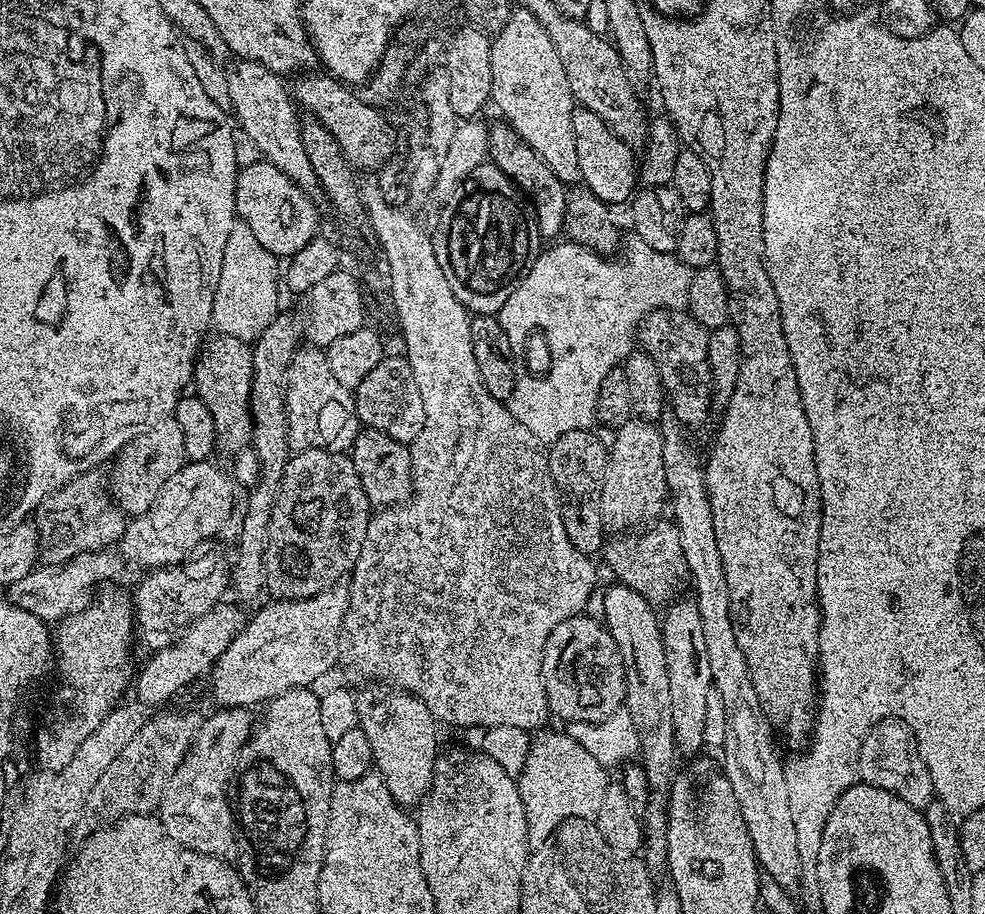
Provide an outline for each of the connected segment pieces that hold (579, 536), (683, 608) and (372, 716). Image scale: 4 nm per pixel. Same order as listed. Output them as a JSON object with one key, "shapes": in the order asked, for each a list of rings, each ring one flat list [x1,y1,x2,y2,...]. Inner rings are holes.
{"shapes":[[[570,430,570,434,562,434,562,438,551,441,550,451,547,453,552,480,562,497,560,513,566,526,566,534,572,545,585,554,599,553,606,543,602,482,608,469,608,448,605,441,603,444,594,433,592,430]],[[694,602,688,604,672,604,668,613,662,616,662,631,664,634,664,653,666,654,666,674,670,674,670,714,674,722,674,738,681,757,692,758,699,748,705,747,702,726,706,726,706,694,713,692,712,675,710,674,710,658,706,651,702,631,702,618,698,614,698,606]],[[372,682,361,692,355,693,356,697,356,722,366,734,366,742,370,742,370,750,374,757,375,771,384,780,384,785,390,790,392,797,401,806,419,805,432,785,432,774,436,765,438,747,436,748,436,727,438,721,430,714,430,710,421,700,403,688,395,687,387,682]]]}

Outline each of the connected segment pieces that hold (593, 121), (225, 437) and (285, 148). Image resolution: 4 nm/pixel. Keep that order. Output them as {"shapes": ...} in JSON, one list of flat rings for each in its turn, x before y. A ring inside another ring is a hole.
{"shapes":[[[577,107,573,111,572,125,574,126,574,138,578,150,580,180,583,181,586,188,608,206,620,204,623,200,624,203,631,201,638,188,638,160,637,157,636,160,632,157,635,156,633,149,629,148,626,142,622,142,622,138,618,138,614,134,614,130,610,130,610,126,606,126,606,122,602,122,602,118,598,118,598,114,594,114,585,108]],[[217,335,201,347,194,365,194,392,214,418,216,443,229,454,249,447,253,421,249,412,252,390,252,348,243,340]],[[238,60,227,71,228,91,230,91,231,111,236,114,237,125,258,144,265,160,284,174,307,196,312,203,322,206,327,203,327,196,320,179,316,175,306,148,302,143,302,122,298,120,297,107,289,94,286,84,277,73,270,71,261,61]]]}

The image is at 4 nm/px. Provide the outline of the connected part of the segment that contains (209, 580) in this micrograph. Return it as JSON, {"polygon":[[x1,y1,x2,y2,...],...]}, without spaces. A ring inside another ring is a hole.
{"polygon":[[205,542,179,564,151,569,132,597,133,619,137,637,149,651,164,649,195,620,211,612,225,597,229,585,229,565,214,544]]}

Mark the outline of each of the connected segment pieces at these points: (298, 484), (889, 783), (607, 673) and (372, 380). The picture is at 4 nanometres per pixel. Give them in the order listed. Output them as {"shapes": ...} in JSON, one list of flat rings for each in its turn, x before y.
{"shapes":[[[311,448,289,455,270,514,265,582,277,600,310,598,339,585,362,554,370,505,348,452]],[[882,720,866,734,860,747,860,780,890,790,890,794,902,798,902,802,910,802,910,806,921,810,927,809,934,800,930,770,926,762,922,762,912,733,900,720]],[[588,614,572,616,566,622,554,626,546,645,546,695,548,711,560,720,573,720,587,726,597,724,621,711,624,704,624,667,618,654,618,646,599,619,591,620]],[[385,355,373,370,363,378,354,390,354,414,360,418,363,427,389,434,395,441,411,445,418,438,425,425,422,394,418,382,405,355]]]}

